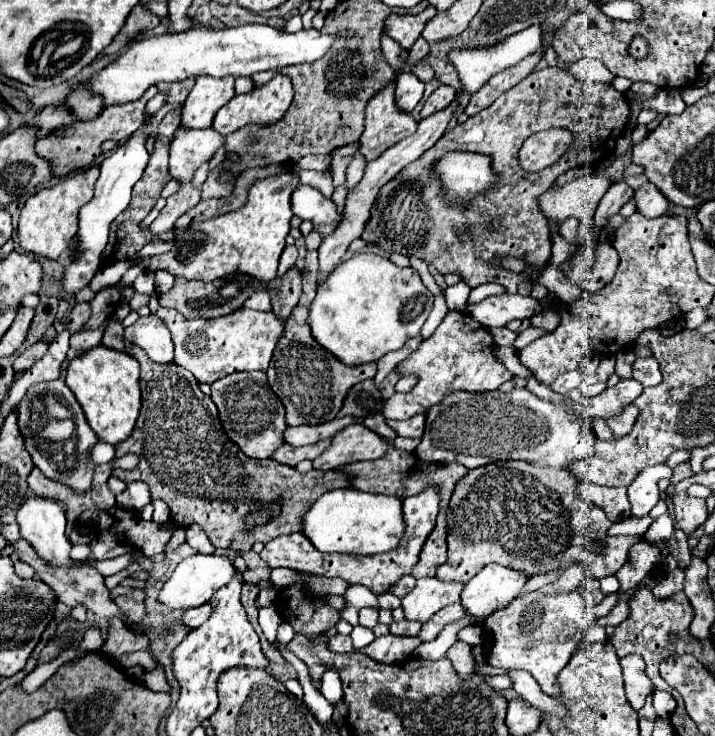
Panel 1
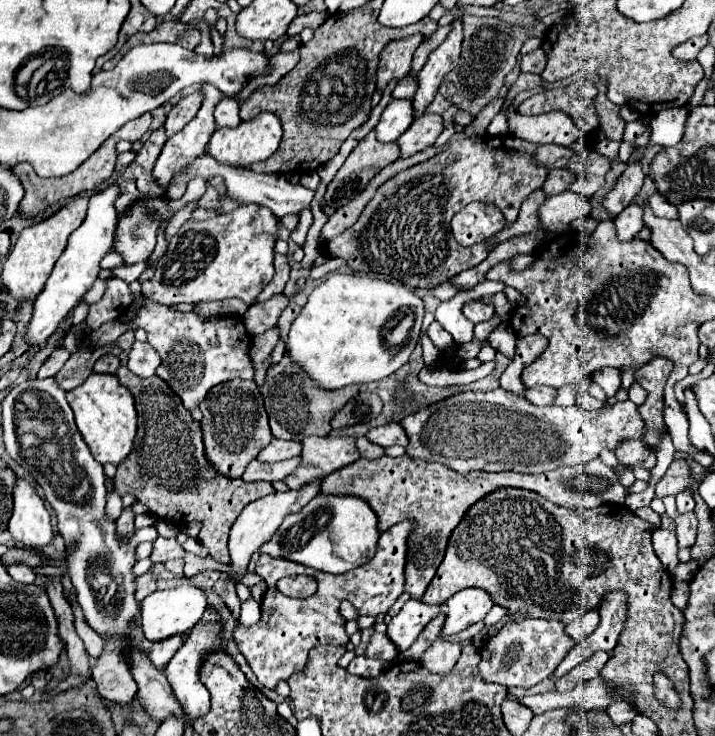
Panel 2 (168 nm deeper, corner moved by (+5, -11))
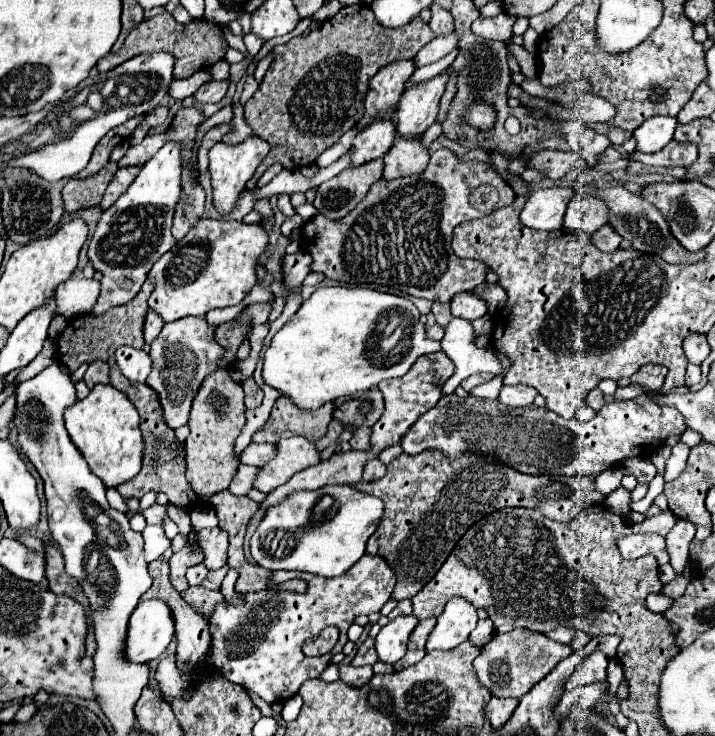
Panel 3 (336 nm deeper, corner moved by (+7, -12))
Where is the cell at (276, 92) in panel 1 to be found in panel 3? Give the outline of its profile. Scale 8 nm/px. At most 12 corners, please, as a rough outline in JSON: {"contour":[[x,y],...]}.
{"contour":[[257,136],[209,150],[213,206],[233,212],[247,180],[267,156]]}

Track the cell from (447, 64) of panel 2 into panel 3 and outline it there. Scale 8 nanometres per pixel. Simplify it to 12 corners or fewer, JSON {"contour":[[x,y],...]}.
{"contour":[[447,70],[403,92],[397,136],[415,140],[435,122]]}

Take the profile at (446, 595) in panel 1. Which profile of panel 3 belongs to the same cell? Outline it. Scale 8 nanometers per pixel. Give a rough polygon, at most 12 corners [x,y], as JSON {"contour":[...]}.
{"contour":[[399,616],[375,638],[379,662],[405,656],[409,634],[419,620]]}

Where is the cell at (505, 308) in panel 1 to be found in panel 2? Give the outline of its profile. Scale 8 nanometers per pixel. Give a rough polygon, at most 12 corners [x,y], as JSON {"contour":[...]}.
{"contour":[[471,301],[463,309],[471,323],[489,321],[495,315],[491,305]]}

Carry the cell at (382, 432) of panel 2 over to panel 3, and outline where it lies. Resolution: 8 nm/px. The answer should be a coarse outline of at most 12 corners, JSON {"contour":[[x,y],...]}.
{"contour":[[351,426],[351,448],[363,450],[369,444],[371,430],[367,426]]}

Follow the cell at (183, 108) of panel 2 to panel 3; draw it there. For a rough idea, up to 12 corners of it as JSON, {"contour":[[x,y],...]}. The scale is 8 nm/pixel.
{"contour":[[229,80],[203,84],[195,100],[219,102],[229,88]]}

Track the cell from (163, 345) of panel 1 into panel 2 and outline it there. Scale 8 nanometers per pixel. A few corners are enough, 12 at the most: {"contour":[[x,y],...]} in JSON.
{"contour":[[135,341],[129,369],[153,377],[161,357],[149,341]]}

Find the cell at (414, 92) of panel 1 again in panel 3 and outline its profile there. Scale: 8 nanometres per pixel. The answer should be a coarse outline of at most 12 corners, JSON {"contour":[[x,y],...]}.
{"contour":[[393,120],[375,122],[353,138],[349,168],[387,154]]}

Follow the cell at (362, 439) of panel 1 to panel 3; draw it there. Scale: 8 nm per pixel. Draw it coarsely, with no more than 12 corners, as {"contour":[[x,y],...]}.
{"contour":[[299,436],[279,440],[277,456],[259,468],[253,488],[263,494],[321,460]]}

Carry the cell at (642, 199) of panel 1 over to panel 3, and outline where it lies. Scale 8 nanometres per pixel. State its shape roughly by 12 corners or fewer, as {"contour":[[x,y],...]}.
{"contour":[[607,224],[591,234],[601,252],[615,252],[621,236]]}

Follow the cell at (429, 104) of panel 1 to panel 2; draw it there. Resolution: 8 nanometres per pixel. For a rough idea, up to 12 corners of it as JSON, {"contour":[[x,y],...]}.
{"contour":[[439,113],[415,117],[397,139],[401,157],[435,143],[443,131]]}

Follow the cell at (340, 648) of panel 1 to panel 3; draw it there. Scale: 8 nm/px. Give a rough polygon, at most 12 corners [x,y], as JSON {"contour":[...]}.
{"contour":[[339,666],[339,678],[353,688],[367,684],[371,666]]}

